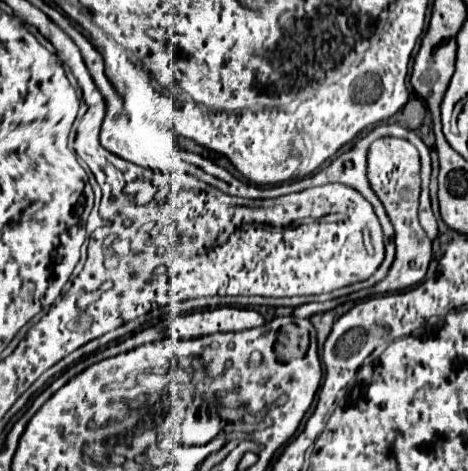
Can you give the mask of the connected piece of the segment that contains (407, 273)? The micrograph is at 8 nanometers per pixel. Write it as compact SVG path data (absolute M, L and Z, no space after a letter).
M384 137L384 139L374 141L374 145L370 145L368 173L370 173L370 183L374 185L374 191L378 193L380 201L386 205L386 213L396 229L396 235L394 235L396 259L386 279L382 279L376 287L364 289L366 295L358 293L358 297L370 297L370 295L382 295L382 293L408 289L424 279L428 265L432 261L432 241L428 239L428 235L422 231L418 223L420 155L416 147L408 143L406 139L396 139L396 137Z

